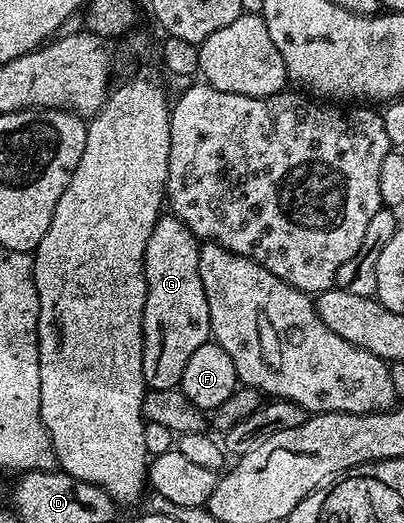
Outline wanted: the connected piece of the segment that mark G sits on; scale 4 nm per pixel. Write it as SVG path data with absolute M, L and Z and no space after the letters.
M173 215L160 216L159 222L153 227L153 235L149 235L149 243L145 247L145 255L143 256L143 270L145 271L145 279L147 280L147 294L145 295L145 311L143 312L143 383L147 389L174 389L183 380L183 372L185 371L185 363L189 363L189 359L193 355L193 351L197 351L197 347L208 344L211 337L211 320L209 319L209 299L205 299L205 287L201 283L201 271L199 270L199 247L200 242L189 231L189 227L185 227L185 223L181 223Z

